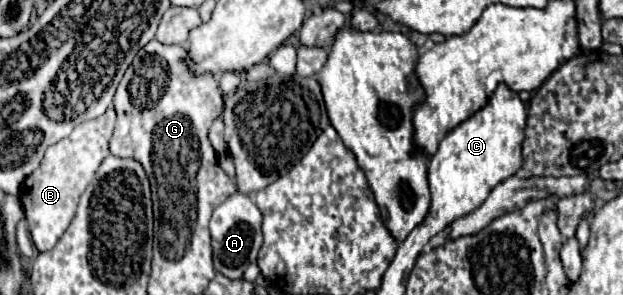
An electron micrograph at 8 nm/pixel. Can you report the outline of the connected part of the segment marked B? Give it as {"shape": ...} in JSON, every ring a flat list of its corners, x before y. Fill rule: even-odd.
{"shape":[[109,108,103,116,83,122,73,132,45,150,45,156,35,172,27,176,21,188,21,204,29,220,29,232,39,252,51,250,71,224,79,198,93,180,99,164,109,156,109,138,115,126,115,110]]}

